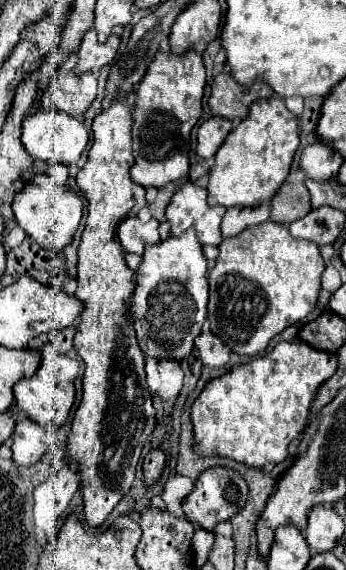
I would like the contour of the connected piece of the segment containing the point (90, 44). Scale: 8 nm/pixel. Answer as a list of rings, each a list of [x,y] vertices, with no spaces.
[[[89,30],[85,34],[85,38],[81,40],[81,46],[79,46],[79,60],[75,64],[75,72],[77,74],[83,74],[83,72],[97,72],[99,68],[107,66],[113,62],[115,54],[117,54],[117,48],[119,48],[119,36],[117,34],[111,34],[107,38],[107,42],[99,42],[97,40],[97,32],[95,30]]]

